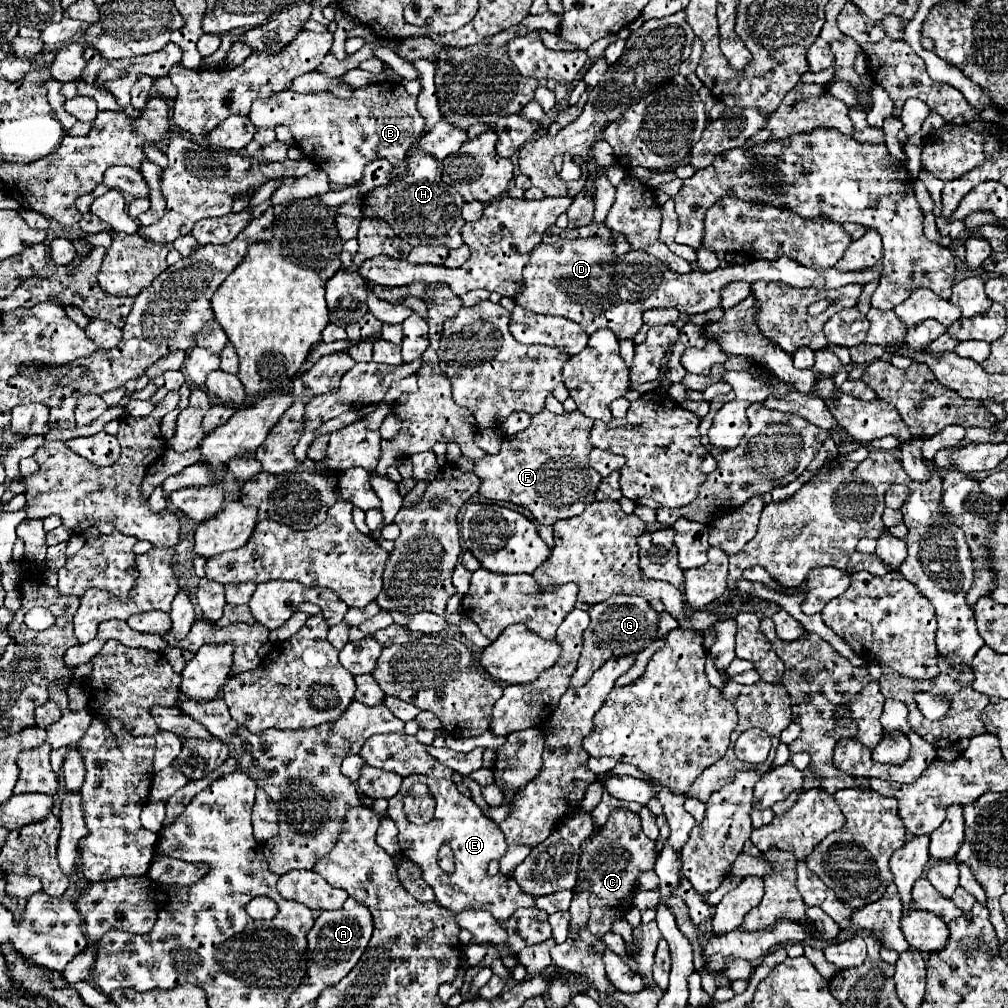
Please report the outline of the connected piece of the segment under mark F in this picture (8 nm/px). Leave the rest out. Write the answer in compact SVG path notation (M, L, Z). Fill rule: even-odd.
M541 410L523 434L505 438L497 456L487 454L475 466L481 480L481 496L491 502L513 502L527 508L539 524L555 524L557 520L579 516L587 504L595 500L601 474L589 466L589 432L593 422L579 410L561 416Z

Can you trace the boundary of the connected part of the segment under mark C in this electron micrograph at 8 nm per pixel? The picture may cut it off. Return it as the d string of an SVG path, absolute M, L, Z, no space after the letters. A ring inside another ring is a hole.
M613 810L607 824L595 832L587 842L581 846L581 862L579 862L579 882L587 880L591 884L591 916L587 922L587 928L601 938L607 934L613 926L613 922L631 908L633 904L633 886L641 872L653 870L655 866L655 842L649 840L641 830L641 818L639 814L631 810Z

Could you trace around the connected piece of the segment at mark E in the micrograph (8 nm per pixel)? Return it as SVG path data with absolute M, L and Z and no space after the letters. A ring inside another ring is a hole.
M411 774L403 778L399 794L395 794L395 798L389 800L387 816L397 824L397 830L399 830L397 838L399 838L403 856L421 868L423 880L433 888L435 904L439 904L441 908L447 908L453 912L461 912L467 908L487 910L489 914L493 914L495 920L507 922L517 908L527 908L535 904L535 898L523 894L512 876L487 874L487 864L495 858L501 858L507 852L503 832L493 820L483 816L481 808L469 796L463 796L457 790L453 780L427 778L419 774ZM415 782L425 782L437 800L437 814L425 826L411 824L403 812L403 798ZM445 842L451 844L451 850L453 850L453 858L455 858L453 872L443 872L437 864L437 852Z

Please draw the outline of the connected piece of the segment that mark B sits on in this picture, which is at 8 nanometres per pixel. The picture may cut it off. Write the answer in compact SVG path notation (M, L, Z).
M377 82L353 90L353 96L347 100L329 92L295 94L283 90L275 94L275 98L255 100L249 118L257 128L275 128L279 124L289 126L301 152L311 158L317 168L325 170L333 184L353 186L361 182L369 162L385 158L393 166L399 166L405 160L411 142L423 136L425 126L415 104L417 98L411 96L403 84Z

